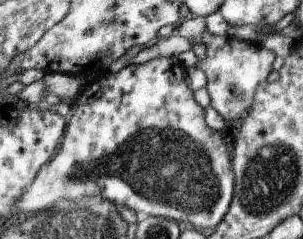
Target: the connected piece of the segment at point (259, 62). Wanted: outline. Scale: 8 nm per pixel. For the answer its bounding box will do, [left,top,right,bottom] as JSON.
[196,29,275,124]

